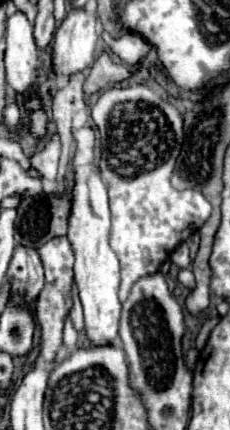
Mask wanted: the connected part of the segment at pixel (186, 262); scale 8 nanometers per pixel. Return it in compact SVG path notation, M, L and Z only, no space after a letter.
M184 242L184 244L176 246L176 250L172 252L170 260L172 260L176 266L180 266L180 268L188 268L188 266L190 266L190 258L188 258L188 244Z

